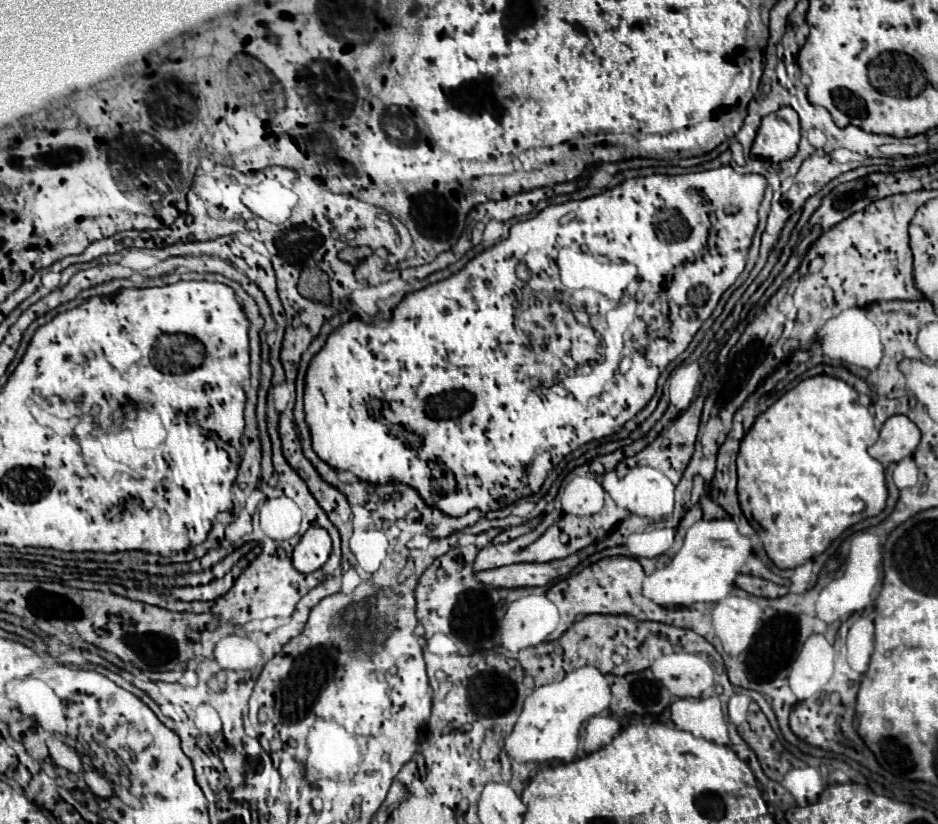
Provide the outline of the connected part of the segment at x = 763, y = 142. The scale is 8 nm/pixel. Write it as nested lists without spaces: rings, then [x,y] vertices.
[[[780,108],[762,118],[760,130],[752,144],[752,154],[770,162],[790,160],[800,142],[800,120],[792,108]]]

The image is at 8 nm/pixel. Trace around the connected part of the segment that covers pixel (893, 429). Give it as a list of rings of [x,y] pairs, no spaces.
[[[892,416],[884,422],[878,442],[868,450],[872,458],[888,466],[912,456],[920,442],[920,430],[906,416]]]

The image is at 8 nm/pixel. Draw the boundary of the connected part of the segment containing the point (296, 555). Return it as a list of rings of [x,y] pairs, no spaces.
[[[308,528],[292,552],[292,564],[298,572],[316,572],[326,564],[330,550],[330,534],[324,528]]]

